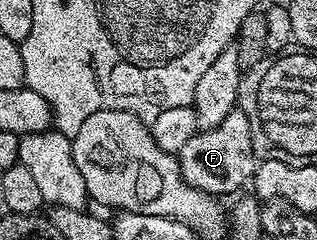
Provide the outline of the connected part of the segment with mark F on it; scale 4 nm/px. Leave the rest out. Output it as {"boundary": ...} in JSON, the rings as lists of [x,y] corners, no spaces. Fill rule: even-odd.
{"boundary":[[[237,108],[229,112],[229,116],[225,116],[225,120],[217,124],[217,128],[200,130],[193,136],[193,140],[186,142],[185,148],[181,148],[177,157],[179,171],[193,188],[216,196],[238,195],[243,190],[242,186],[254,179],[257,165],[253,136],[245,112]]]}

